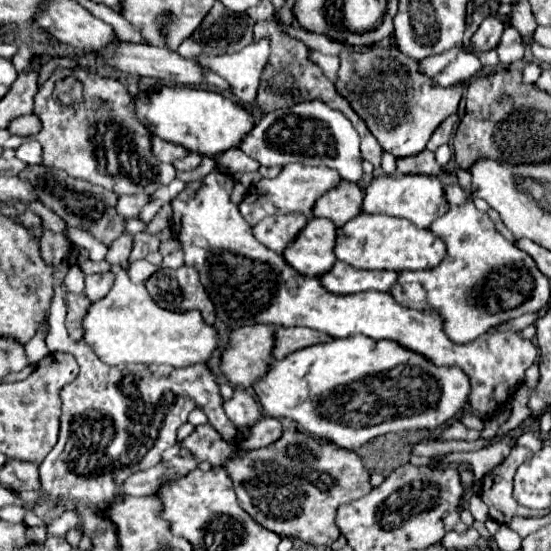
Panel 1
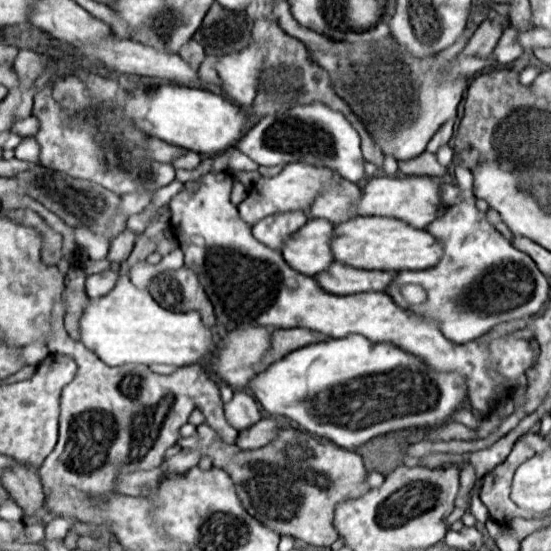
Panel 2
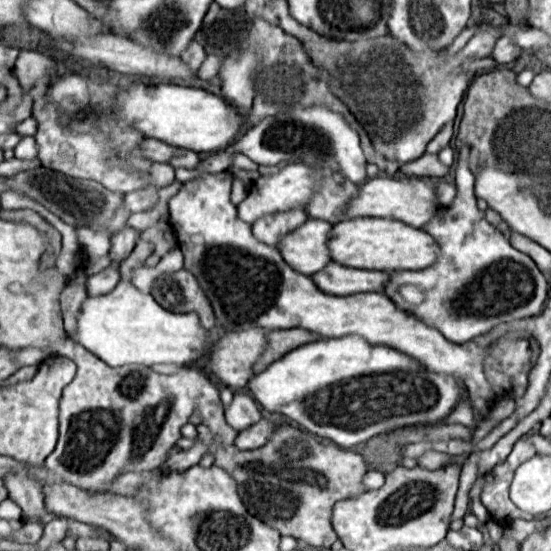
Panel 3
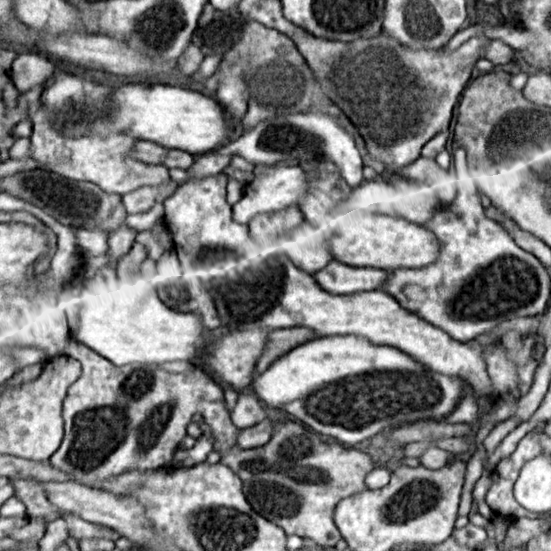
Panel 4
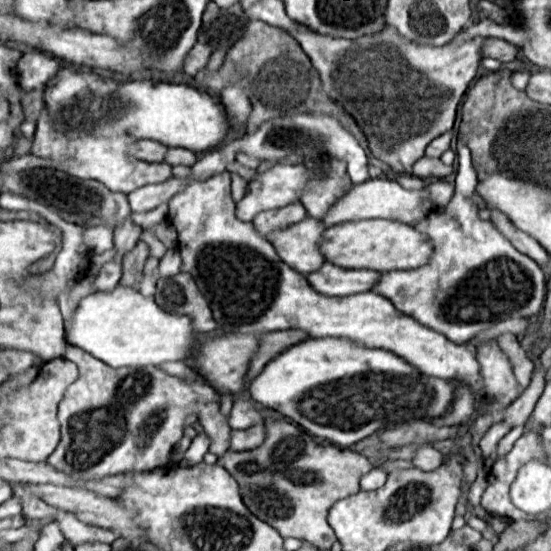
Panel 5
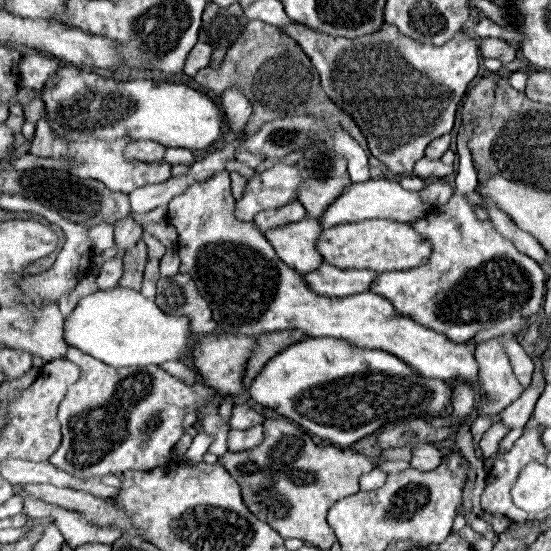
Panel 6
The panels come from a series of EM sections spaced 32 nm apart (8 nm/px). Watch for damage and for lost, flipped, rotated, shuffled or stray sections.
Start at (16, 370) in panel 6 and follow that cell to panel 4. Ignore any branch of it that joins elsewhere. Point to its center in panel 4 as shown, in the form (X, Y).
(22, 360)

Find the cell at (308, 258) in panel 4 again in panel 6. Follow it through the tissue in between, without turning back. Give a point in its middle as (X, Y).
(294, 244)

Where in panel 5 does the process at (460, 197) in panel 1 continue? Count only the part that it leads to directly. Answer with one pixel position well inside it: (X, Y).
(440, 193)

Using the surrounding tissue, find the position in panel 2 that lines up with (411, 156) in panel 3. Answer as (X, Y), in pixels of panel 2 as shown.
(411, 156)

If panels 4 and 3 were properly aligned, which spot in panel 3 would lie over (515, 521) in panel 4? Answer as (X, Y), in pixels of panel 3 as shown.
(511, 523)

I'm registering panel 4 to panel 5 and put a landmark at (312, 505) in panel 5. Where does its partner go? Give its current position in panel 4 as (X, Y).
(316, 503)

